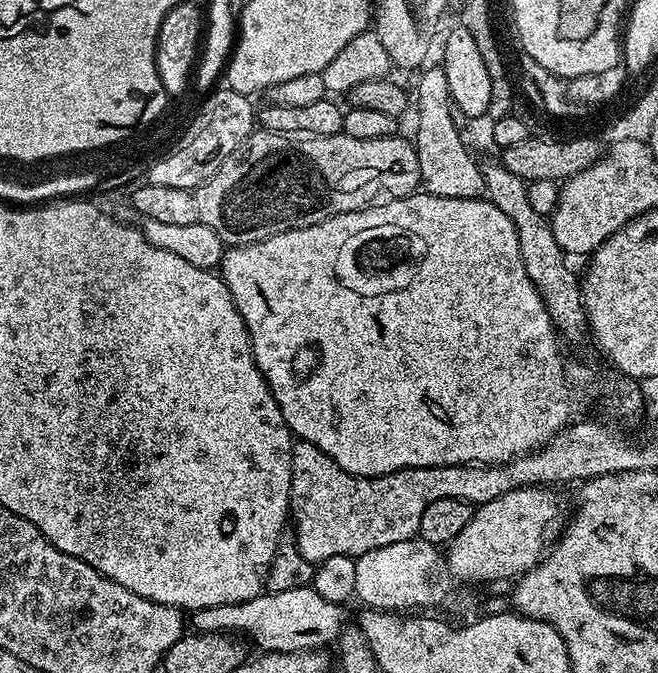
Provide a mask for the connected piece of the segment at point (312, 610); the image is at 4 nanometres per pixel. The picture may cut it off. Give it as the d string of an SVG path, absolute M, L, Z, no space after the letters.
M312 586L281 592L265 591L241 604L223 604L195 609L190 624L196 632L227 632L247 638L265 652L305 652L311 648L323 649L339 637L346 621L341 605L331 604L315 592Z

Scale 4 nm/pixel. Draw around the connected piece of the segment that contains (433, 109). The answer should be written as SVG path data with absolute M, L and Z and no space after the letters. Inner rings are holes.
M425 67L419 73L420 81L416 84L416 96L414 92L414 112L416 108L416 136L414 143L418 154L418 164L420 166L420 178L423 191L429 192L431 196L441 196L442 198L470 198L475 200L485 195L484 174L481 165L476 165L474 157L468 153L468 148L464 145L461 129L454 126L450 120L449 109L453 106L450 98L450 90L446 86L446 74L443 67Z

